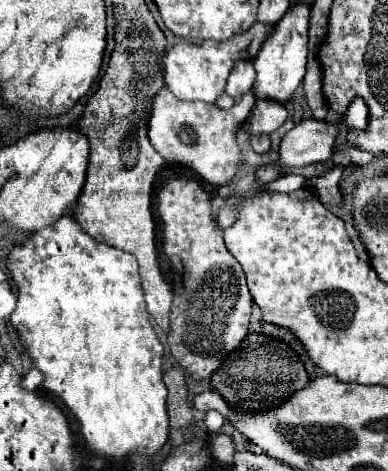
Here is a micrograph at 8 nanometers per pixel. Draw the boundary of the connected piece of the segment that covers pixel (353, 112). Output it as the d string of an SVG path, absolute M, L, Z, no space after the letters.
M355 98L347 110L347 116L345 116L345 126L347 128L365 128L367 126L367 108L365 108L365 102L361 98Z

